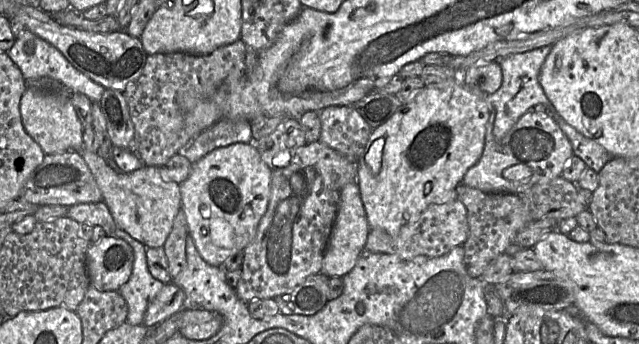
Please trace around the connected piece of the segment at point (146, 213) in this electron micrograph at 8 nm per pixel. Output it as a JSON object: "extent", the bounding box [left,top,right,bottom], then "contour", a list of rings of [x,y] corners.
{"extent":[80,149,181,248],"contour":[[[86,149],[80,154],[95,178],[116,227],[129,233],[146,248],[162,247],[181,209],[179,185],[165,179],[158,167],[142,166],[130,173],[116,172],[97,154]]]}

